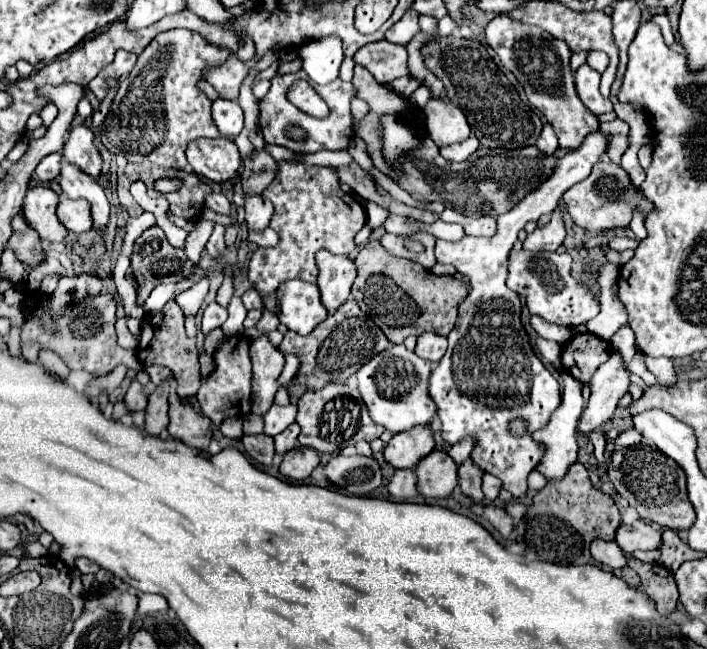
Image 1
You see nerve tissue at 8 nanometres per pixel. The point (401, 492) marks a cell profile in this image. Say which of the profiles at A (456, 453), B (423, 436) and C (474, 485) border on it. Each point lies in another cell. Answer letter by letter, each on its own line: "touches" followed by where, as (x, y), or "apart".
A: apart
B: touches (405, 468)
C: apart

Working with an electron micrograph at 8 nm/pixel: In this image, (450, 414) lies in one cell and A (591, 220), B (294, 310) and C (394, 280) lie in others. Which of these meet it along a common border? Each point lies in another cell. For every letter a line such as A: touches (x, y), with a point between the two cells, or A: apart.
A: touches (563, 193)
B: apart
C: touches (457, 314)

